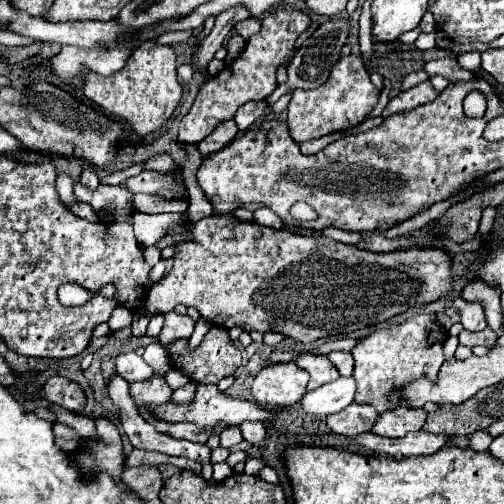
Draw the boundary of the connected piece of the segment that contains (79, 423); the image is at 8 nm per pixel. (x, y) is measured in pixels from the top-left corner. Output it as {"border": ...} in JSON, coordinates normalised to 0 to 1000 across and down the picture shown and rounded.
{"border":[[[101,802],[99,813],[109,819],[115,837],[141,845],[163,869],[192,873],[185,831],[147,821],[113,802]]]}

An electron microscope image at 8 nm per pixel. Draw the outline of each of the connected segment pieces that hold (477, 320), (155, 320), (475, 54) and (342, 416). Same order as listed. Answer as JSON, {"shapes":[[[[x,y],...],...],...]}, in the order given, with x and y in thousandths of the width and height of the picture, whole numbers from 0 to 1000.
{"shapes":[[[[907,591],[899,603],[915,615],[915,643],[919,643],[923,655],[931,655],[931,659],[954,659],[966,647],[954,603],[946,603],[946,599],[931,603],[919,591]]],[[[312,623],[298,631],[290,665],[298,669],[313,667],[325,641],[325,625]]],[[[935,101],[913,107],[907,113],[911,131],[917,135],[938,141],[952,133],[954,127],[954,107],[948,101]]],[[[700,798],[685,813],[677,813],[669,821],[653,821],[649,845],[665,861],[708,865],[708,861],[732,857],[740,849],[740,841],[748,837],[748,829],[752,829],[752,821],[748,821],[748,813],[740,813],[740,806]]]]}

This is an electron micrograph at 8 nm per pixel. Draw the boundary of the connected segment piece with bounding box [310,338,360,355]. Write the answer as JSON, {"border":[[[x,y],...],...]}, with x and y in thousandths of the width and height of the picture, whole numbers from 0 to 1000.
{"border":[[[677,671],[665,677],[651,677],[635,688],[615,696],[617,702],[649,704],[653,698],[681,694],[694,698],[714,673]]]}

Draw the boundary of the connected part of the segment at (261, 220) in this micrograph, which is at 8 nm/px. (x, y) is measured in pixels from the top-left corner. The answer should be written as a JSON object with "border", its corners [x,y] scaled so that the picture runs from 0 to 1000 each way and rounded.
{"border":[[[514,413],[506,421],[506,440],[518,444],[518,448],[530,448],[530,452],[542,452],[542,456],[558,456],[562,452],[558,433],[550,433],[550,425],[542,425],[534,413]]]}

